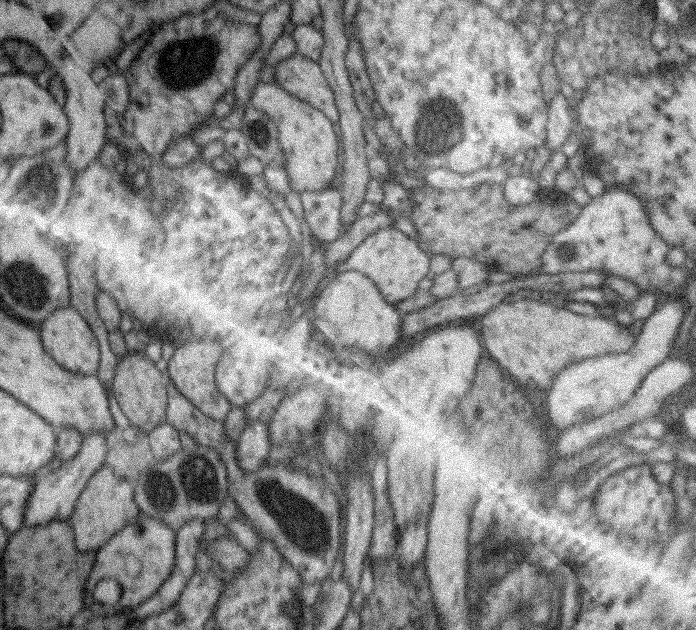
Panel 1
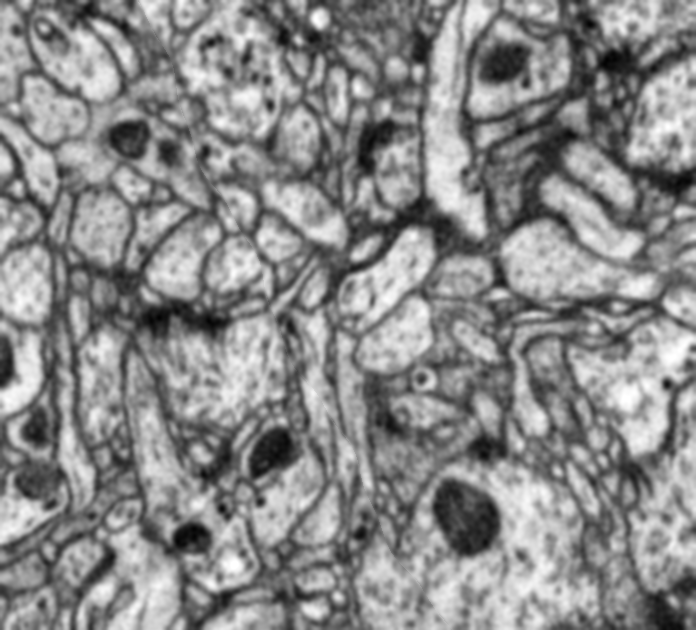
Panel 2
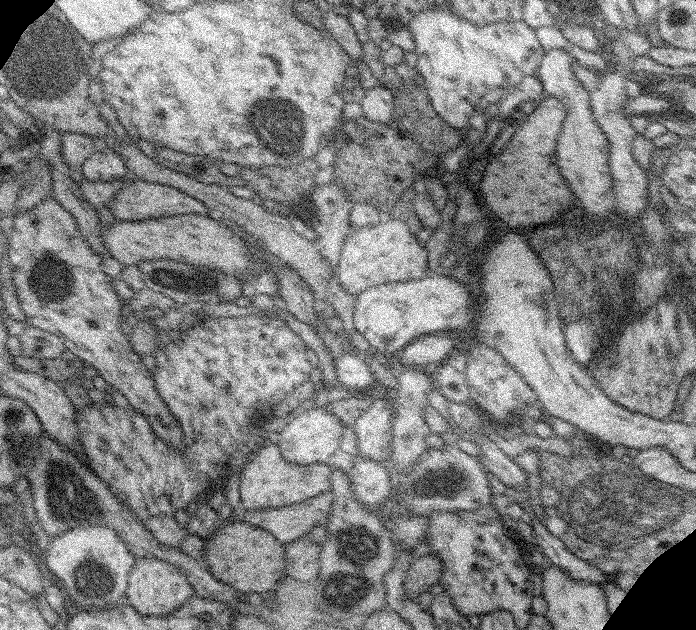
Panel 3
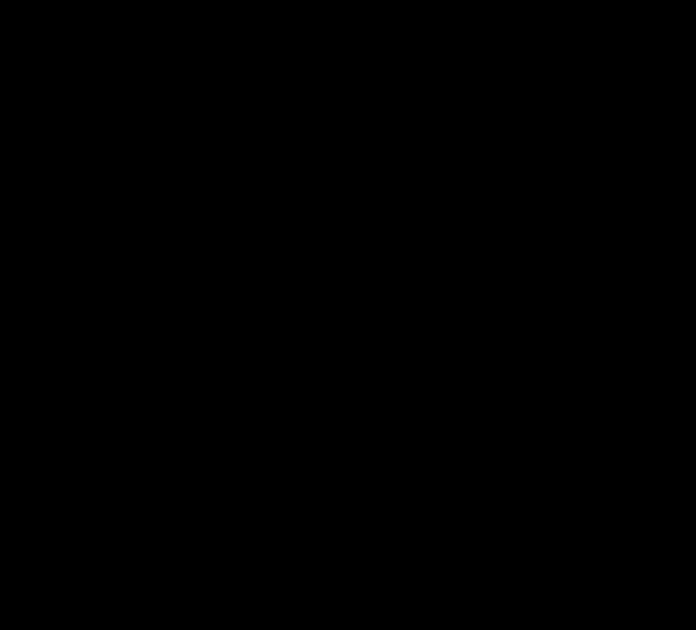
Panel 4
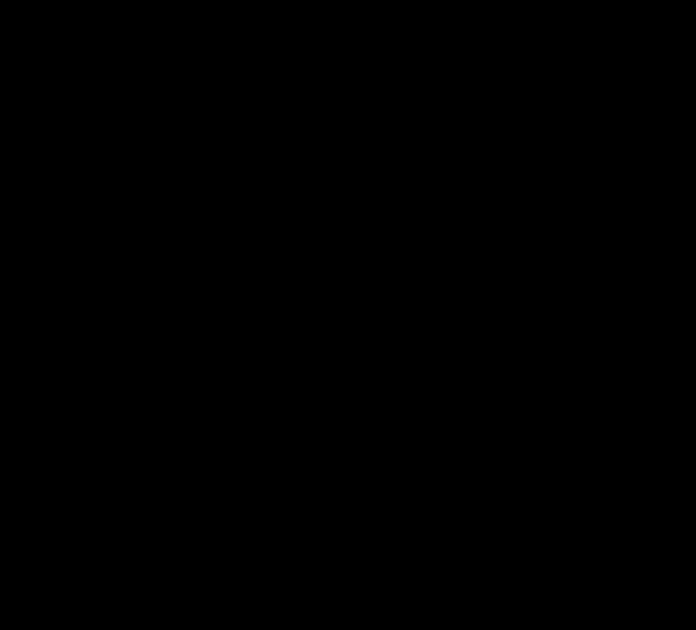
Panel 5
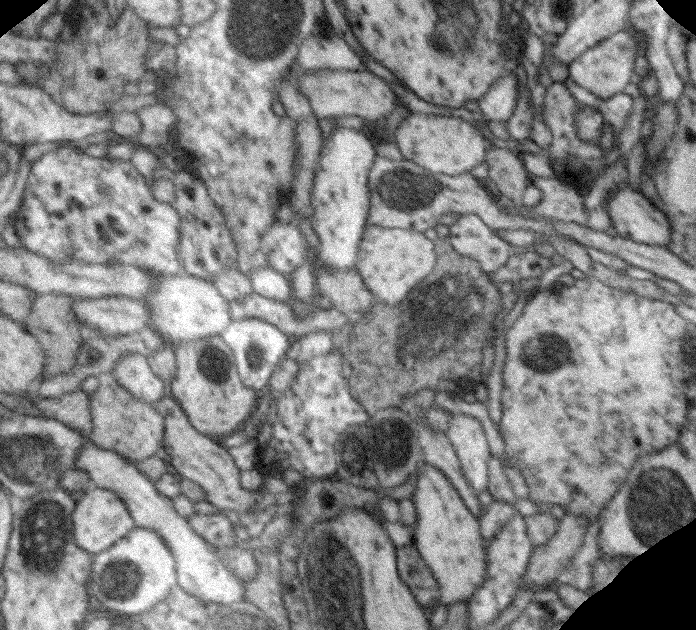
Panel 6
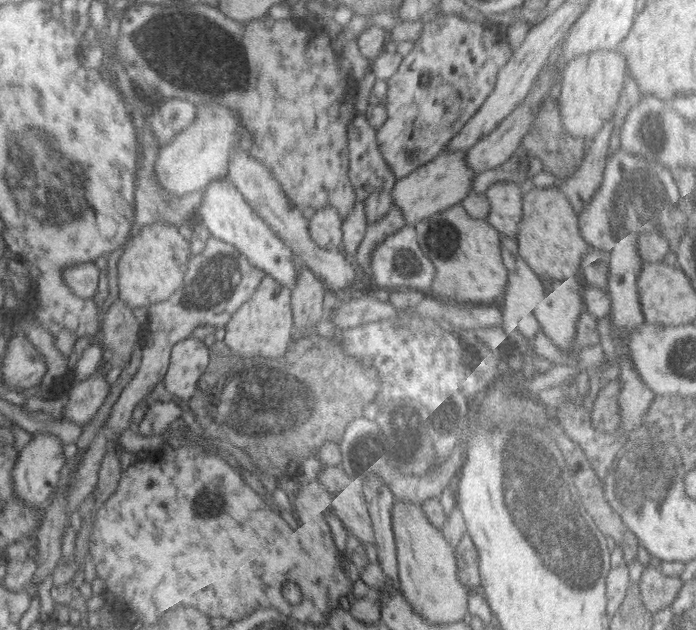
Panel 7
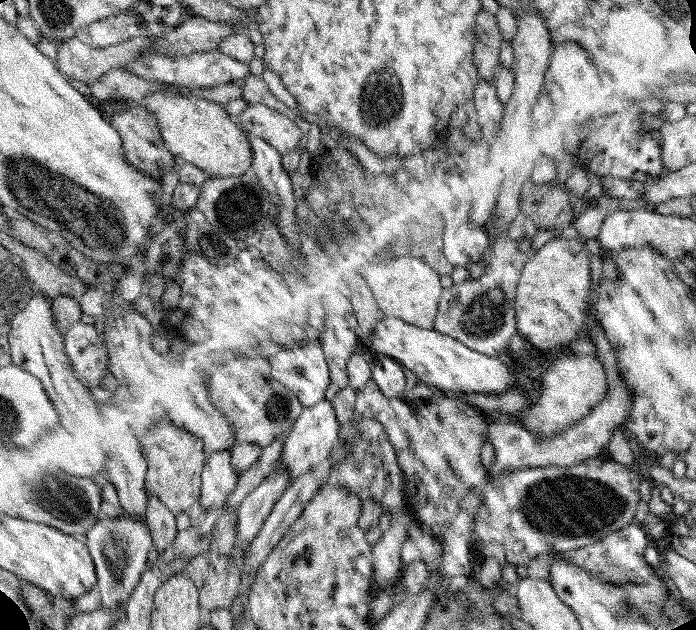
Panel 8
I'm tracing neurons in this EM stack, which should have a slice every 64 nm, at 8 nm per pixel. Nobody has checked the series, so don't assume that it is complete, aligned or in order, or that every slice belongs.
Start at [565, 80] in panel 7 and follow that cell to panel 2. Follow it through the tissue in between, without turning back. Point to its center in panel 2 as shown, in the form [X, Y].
[52, 117]

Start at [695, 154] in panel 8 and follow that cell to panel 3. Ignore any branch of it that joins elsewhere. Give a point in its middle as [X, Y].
[582, 148]

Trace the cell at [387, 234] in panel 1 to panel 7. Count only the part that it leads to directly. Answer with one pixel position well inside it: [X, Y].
[261, 328]

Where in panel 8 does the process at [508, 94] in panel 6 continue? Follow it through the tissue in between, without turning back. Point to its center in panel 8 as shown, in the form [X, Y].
[616, 230]

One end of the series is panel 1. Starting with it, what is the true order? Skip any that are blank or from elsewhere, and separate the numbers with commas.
1, 3, 2, 8, 6, 7

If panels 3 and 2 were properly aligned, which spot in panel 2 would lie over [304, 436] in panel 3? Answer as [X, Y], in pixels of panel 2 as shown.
[227, 273]

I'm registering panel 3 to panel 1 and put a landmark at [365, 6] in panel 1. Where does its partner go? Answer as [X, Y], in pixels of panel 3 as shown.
[120, 100]

